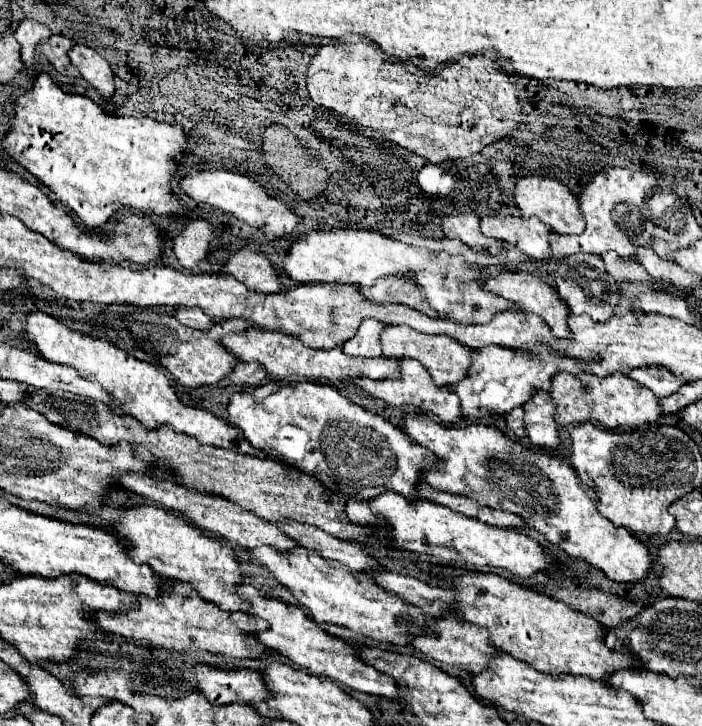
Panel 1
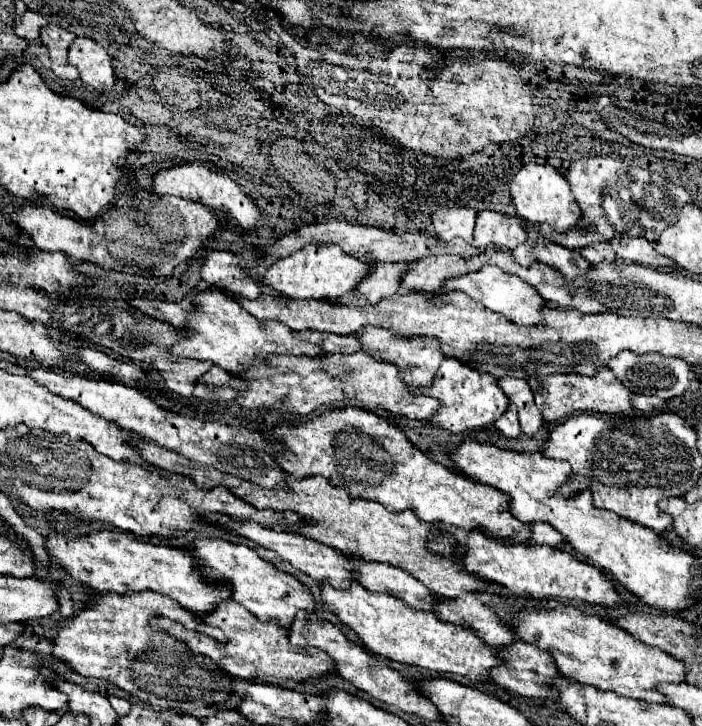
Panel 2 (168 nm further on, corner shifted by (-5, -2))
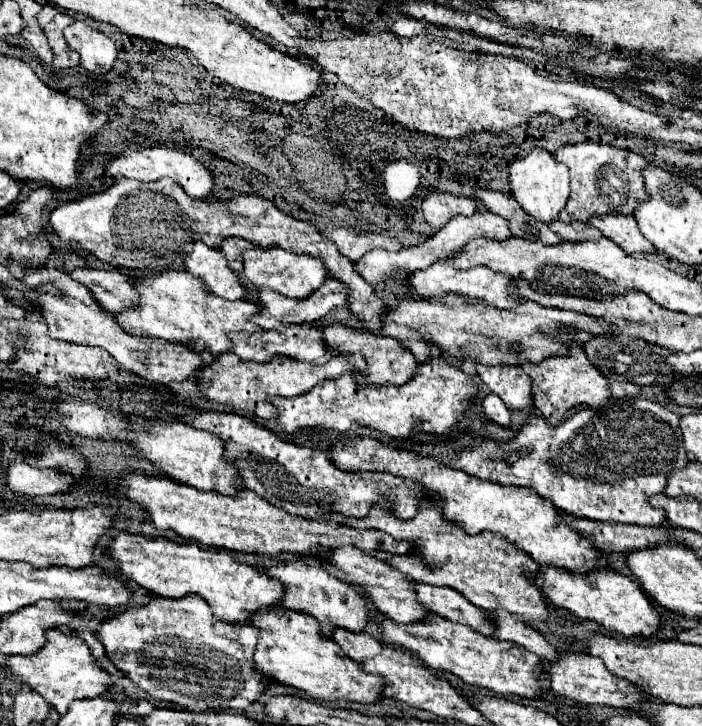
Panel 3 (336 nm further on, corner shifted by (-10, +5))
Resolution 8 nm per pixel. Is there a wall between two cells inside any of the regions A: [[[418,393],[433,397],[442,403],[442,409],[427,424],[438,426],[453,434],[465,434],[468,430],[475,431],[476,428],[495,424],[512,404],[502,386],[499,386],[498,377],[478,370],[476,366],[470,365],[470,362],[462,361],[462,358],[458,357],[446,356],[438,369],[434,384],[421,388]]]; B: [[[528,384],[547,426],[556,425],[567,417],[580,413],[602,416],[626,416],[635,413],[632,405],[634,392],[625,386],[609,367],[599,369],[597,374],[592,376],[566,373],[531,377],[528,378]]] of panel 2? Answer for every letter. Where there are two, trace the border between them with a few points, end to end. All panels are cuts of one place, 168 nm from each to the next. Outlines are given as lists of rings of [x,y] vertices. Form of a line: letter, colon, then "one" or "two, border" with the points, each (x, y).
A: one
B: one

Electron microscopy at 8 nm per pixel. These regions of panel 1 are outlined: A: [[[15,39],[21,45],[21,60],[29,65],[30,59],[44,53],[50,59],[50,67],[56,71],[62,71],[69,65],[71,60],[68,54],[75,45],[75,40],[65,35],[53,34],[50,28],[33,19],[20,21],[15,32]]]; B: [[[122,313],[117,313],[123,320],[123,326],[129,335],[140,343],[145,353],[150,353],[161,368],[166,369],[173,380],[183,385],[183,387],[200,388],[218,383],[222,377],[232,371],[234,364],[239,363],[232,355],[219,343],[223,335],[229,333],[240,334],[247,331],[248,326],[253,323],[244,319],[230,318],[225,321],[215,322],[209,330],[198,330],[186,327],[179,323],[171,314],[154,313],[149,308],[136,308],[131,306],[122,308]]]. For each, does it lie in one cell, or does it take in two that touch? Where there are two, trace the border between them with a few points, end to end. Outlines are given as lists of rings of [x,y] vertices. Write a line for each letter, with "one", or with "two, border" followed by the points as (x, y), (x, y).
A: two, border (52, 33), (34, 47), (36, 53)
B: one

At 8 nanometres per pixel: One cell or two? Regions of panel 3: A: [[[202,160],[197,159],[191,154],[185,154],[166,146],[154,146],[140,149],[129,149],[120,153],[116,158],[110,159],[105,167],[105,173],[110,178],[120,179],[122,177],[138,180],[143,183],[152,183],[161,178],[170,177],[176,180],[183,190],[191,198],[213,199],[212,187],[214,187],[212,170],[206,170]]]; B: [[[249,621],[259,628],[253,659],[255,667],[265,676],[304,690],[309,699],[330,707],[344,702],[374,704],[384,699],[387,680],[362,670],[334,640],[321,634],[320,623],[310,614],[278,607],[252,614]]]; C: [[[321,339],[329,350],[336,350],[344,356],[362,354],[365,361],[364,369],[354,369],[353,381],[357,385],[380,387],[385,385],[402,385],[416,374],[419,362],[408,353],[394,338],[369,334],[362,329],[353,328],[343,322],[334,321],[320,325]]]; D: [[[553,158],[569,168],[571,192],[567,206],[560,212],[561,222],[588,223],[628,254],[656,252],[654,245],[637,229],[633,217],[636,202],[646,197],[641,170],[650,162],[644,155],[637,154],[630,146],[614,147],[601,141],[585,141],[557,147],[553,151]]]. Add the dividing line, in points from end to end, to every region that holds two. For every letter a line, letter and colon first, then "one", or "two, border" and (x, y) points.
A: one
B: one
C: one
D: two, border (632, 215), (614, 213), (592, 214), (587, 222)

